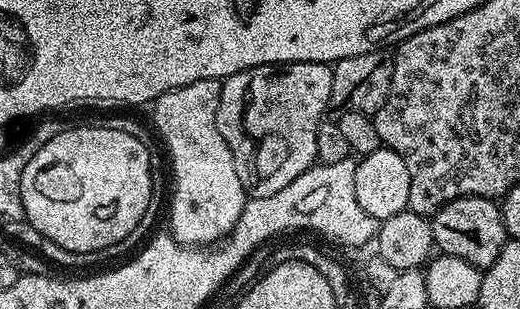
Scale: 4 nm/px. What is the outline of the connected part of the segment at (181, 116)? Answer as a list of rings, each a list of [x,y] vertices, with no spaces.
[[[198,79],[194,83],[186,83],[186,87],[166,91],[151,106],[152,121],[156,124],[165,147],[168,148],[168,157],[172,160],[172,177],[176,180],[176,190],[172,193],[170,233],[185,247],[212,247],[223,241],[232,232],[234,223],[238,223],[244,210],[246,194],[242,179],[238,179],[230,147],[226,147],[226,139],[222,139],[216,122],[220,87],[219,80]]]

